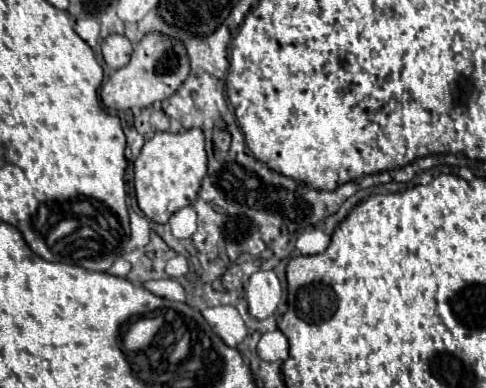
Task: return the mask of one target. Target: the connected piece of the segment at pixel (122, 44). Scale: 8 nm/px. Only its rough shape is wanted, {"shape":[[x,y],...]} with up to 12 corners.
{"shape":[[110,34],[102,54],[112,70],[130,62],[132,44],[126,36]]}

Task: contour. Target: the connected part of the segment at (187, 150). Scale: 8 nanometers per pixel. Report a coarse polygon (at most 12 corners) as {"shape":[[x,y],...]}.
{"shape":[[200,128],[156,132],[134,162],[140,210],[158,224],[196,202]]}

